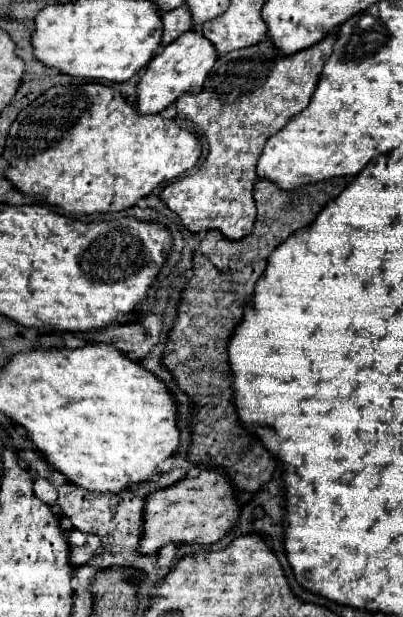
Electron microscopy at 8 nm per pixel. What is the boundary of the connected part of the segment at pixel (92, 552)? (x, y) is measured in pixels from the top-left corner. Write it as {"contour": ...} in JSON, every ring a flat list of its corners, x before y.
{"contour":[[71,530,67,534,67,544,69,544,69,564,71,566,83,566,87,560,101,554,99,538,91,534,81,534,77,530]]}

